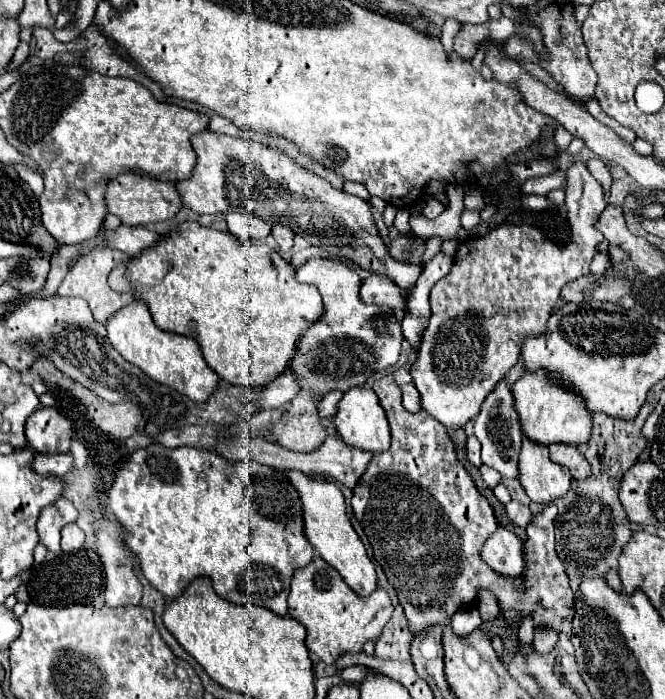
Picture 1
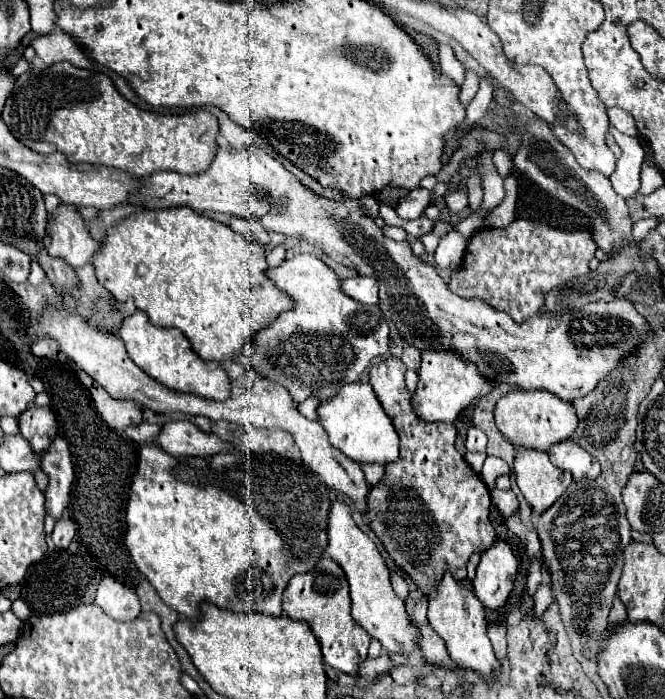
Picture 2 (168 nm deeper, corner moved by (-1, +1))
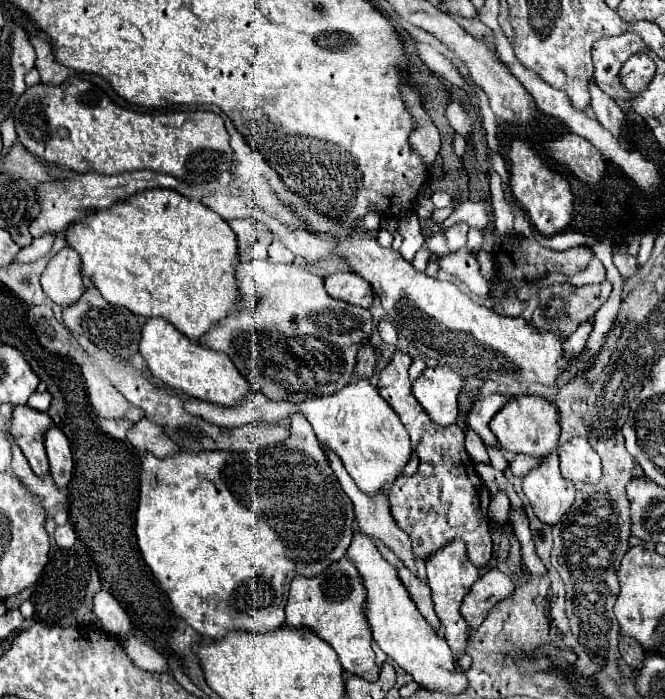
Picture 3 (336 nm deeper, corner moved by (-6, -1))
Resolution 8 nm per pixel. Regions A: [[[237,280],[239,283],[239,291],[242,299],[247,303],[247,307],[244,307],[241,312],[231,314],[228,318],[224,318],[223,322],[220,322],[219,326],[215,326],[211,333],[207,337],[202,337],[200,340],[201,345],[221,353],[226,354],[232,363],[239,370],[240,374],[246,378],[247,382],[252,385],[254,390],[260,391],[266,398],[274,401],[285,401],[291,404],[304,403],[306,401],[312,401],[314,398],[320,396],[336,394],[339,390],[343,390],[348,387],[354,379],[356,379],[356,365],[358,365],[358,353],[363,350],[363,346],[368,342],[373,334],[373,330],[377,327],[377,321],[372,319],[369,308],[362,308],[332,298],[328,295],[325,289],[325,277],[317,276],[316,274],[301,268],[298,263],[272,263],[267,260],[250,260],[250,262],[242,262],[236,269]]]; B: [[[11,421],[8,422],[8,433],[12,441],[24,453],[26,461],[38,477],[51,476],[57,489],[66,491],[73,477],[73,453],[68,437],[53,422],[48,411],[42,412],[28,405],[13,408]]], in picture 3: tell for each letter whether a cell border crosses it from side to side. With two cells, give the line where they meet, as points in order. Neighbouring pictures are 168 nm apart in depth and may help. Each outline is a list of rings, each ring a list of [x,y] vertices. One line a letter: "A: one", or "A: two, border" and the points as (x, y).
A: one
B: two, border (55, 424), (44, 436), (44, 450), (48, 461), (49, 474)

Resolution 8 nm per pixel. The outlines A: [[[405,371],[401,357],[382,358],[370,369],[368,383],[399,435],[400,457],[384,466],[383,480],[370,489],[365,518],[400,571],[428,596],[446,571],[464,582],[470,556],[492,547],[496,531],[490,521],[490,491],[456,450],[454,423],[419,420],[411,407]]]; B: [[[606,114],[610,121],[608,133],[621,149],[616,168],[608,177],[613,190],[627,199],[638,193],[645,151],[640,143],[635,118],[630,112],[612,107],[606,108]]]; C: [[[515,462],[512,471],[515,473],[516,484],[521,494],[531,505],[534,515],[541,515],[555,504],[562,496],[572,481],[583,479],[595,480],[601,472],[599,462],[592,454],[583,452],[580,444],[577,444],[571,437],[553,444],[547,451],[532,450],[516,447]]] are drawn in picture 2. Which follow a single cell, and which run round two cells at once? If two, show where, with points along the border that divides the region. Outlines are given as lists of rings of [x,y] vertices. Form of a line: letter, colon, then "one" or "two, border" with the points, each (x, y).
A: one
B: two, border (609, 123), (628, 135), (638, 137)
C: two, border (547, 451), (548, 459), (557, 467), (565, 469), (570, 474), (572, 480)

